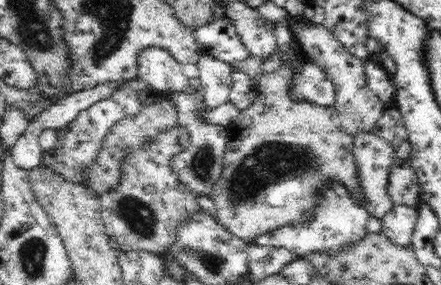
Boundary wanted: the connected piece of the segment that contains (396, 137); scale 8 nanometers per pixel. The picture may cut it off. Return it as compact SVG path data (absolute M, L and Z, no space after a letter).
M387 107L381 118L373 125L372 130L377 136L383 137L391 143L394 150L407 148L411 150L411 141L409 141L409 131L405 126L405 119L398 108Z

